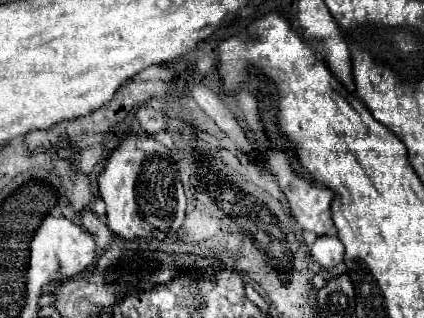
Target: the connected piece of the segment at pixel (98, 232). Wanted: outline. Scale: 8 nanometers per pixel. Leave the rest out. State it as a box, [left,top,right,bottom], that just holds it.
[79,210,111,248]

